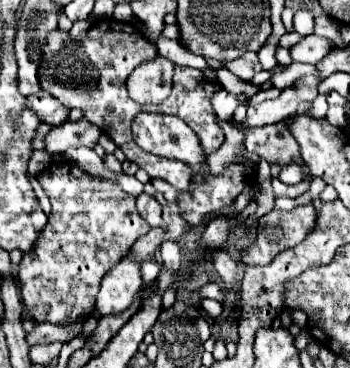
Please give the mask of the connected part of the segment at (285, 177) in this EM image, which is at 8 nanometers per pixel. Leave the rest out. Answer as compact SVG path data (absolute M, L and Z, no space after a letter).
M288 164L282 168L280 176L278 176L280 182L284 184L298 184L302 180L302 172L300 172L300 166L298 164Z

